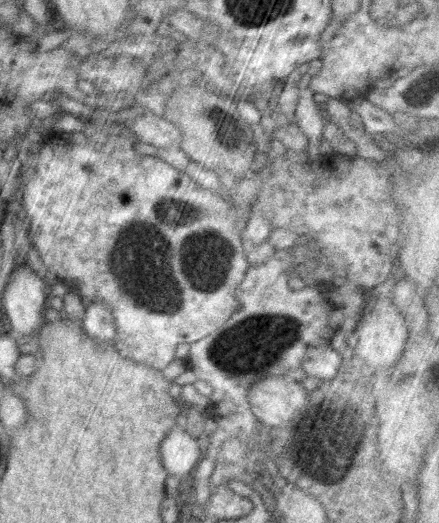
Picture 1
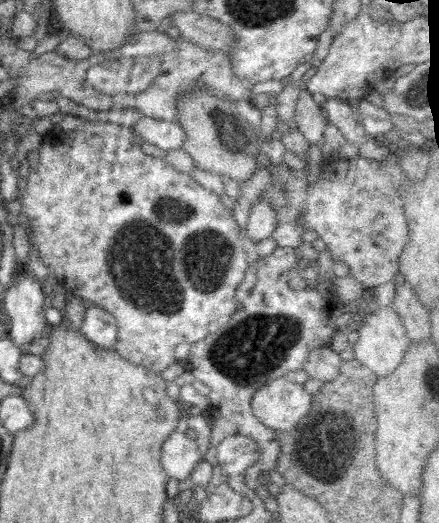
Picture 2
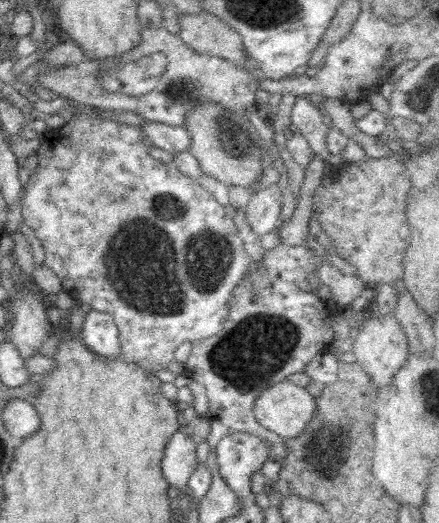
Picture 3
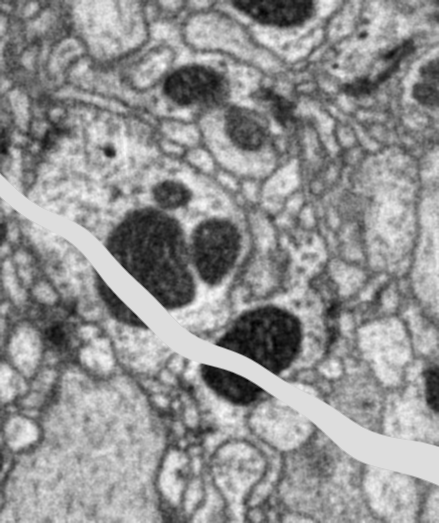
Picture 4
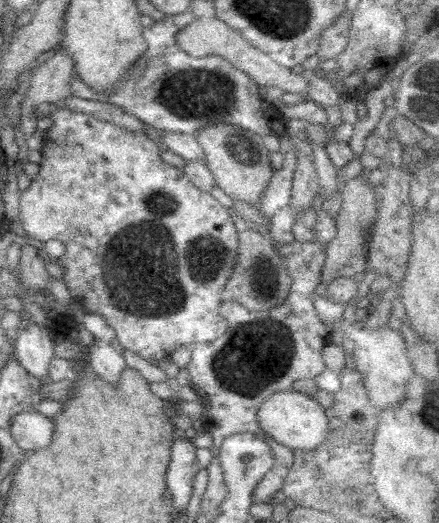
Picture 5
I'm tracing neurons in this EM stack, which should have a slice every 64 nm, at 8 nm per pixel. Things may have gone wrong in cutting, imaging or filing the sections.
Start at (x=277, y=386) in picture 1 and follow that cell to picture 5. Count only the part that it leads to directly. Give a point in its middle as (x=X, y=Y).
(x=298, y=422)

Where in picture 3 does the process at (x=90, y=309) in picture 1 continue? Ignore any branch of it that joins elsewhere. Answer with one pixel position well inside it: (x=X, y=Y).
(x=100, y=335)

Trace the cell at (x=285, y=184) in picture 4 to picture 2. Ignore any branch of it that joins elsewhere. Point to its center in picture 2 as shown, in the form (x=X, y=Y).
(x=261, y=224)

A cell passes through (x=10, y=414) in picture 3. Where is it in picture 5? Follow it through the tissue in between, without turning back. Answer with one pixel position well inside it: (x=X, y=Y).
(x=33, y=431)

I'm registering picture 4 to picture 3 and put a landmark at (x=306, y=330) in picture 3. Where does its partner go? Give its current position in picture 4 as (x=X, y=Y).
(x=310, y=324)

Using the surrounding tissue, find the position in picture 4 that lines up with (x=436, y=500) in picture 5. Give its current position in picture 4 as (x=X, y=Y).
(x=426, y=516)

